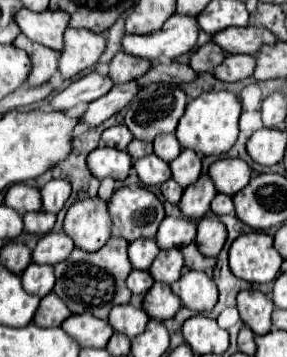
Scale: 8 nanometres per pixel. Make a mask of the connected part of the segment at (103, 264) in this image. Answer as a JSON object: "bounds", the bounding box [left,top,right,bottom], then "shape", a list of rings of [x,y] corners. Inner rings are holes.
{"bounds":[55,237,131,319],"shape":[[[111,237],[107,245],[95,253],[87,253],[83,249],[73,249],[71,255],[55,265],[55,293],[67,303],[71,313],[93,313],[99,319],[107,319],[111,307],[125,305],[131,299],[131,291],[125,285],[127,275],[131,273],[131,263],[127,257],[129,241],[123,241],[121,237]]]}

